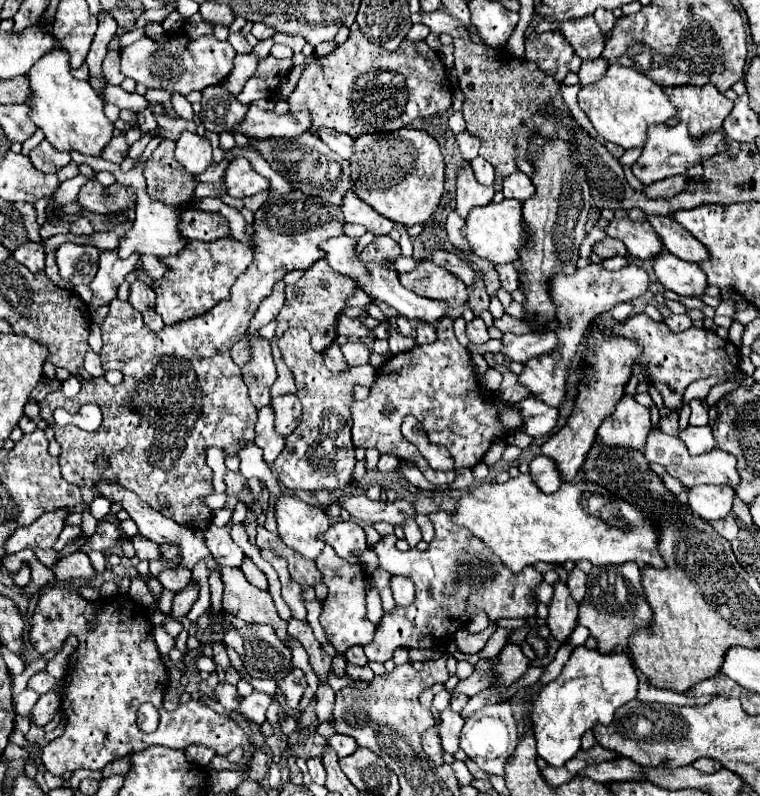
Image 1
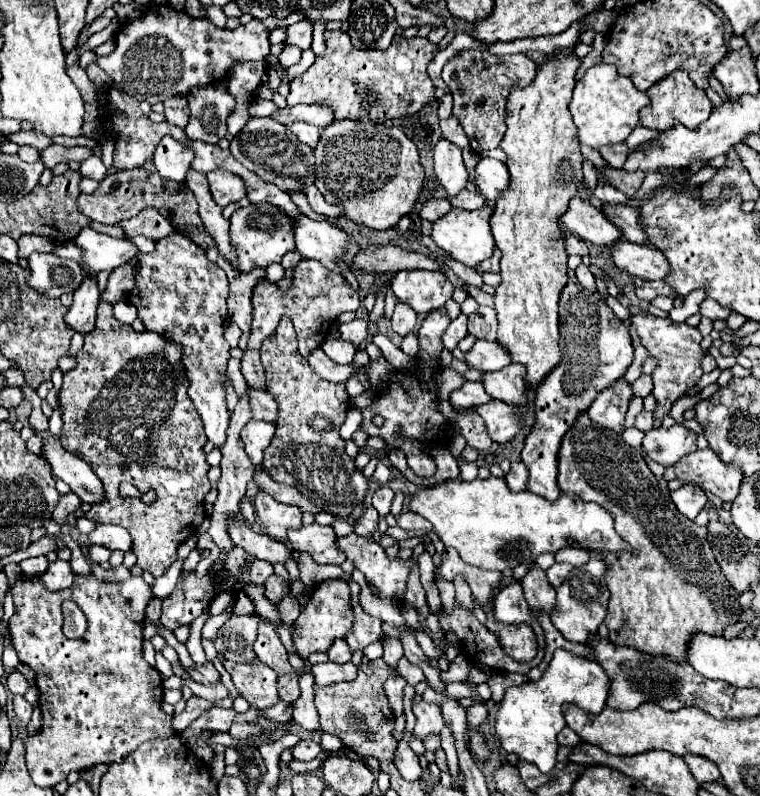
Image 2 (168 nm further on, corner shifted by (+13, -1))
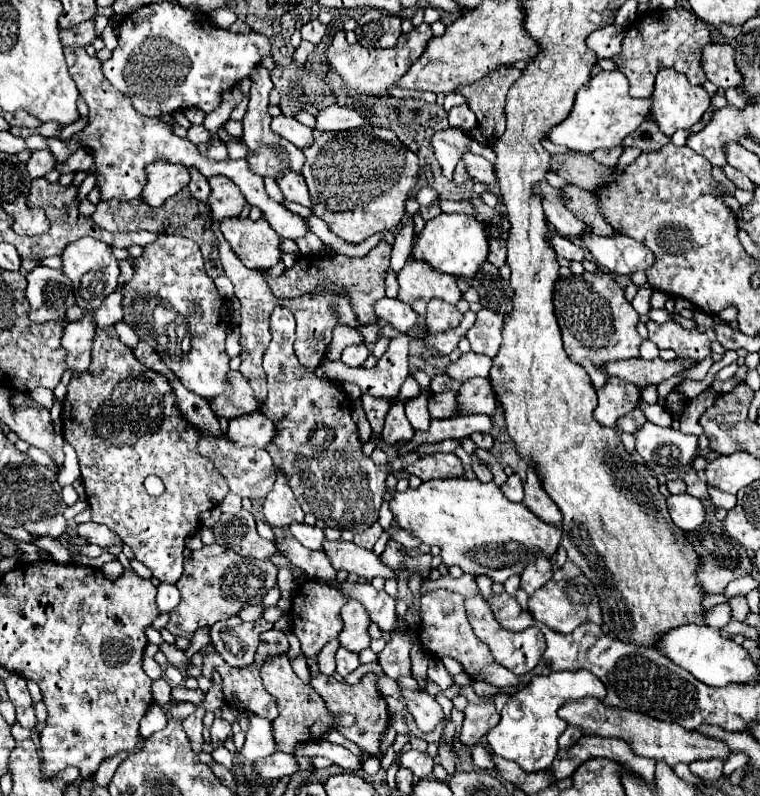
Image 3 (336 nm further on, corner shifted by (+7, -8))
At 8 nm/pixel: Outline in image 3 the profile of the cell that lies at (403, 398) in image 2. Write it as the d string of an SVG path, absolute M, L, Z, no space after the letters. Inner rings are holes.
M431 299L427 303L427 327L429 327L429 333L441 333L441 331L447 331L447 329L453 329L461 323L463 315L457 311L455 305L449 305L441 299Z

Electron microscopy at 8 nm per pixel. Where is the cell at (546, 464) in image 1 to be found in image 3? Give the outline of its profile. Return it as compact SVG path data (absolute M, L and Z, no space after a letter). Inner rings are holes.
M515 473L507 477L507 481L501 485L501 491L513 503L521 503L523 501L523 483L521 483L519 475L515 475Z

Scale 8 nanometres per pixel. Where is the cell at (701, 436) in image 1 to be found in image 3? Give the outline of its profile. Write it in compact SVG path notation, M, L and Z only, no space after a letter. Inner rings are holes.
M643 423L635 431L635 451L655 473L681 471L695 455L705 455L697 449L697 437L685 435L673 427Z

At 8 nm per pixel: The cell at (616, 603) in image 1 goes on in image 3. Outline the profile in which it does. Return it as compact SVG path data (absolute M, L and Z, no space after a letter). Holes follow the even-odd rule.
M579 575L573 579L561 579L561 581L551 579L545 587L541 587L537 591L537 595L529 597L529 611L537 621L541 621L549 629L565 633L565 635L571 633L575 627L579 627L583 621L593 621L597 625L603 623L595 587L589 579L585 579L585 575Z

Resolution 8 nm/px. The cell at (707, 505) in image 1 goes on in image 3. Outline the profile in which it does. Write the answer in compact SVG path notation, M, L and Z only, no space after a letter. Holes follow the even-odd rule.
M687 493L669 495L667 509L669 509L673 523L683 531L693 531L693 529L701 527L705 521L705 507L703 507L701 499L691 497Z

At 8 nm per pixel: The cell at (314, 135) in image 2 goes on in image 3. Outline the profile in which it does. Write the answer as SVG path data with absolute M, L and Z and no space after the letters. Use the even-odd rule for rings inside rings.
M285 115L273 117L271 129L299 149L309 147L309 143L313 143L313 131L303 123L299 123L295 117L285 117Z

